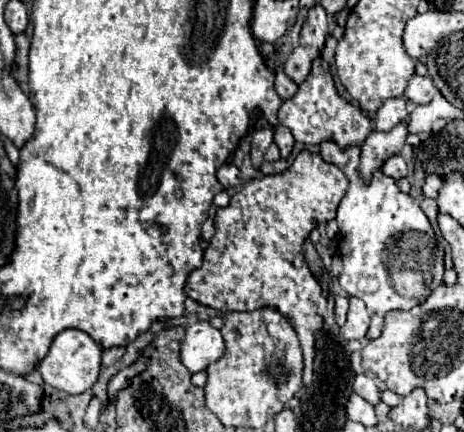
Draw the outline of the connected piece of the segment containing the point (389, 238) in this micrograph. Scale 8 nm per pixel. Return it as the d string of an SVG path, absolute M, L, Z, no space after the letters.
M325 141L321 143L321 157L327 163L337 165L349 179L347 193L337 209L337 223L339 223L339 251L343 259L343 273L339 277L341 287L351 295L365 301L367 311L371 315L371 327L367 331L369 339L377 339L383 329L383 317L385 313L393 309L413 309L415 305L421 305L431 295L431 285L435 287L443 279L443 251L437 251L437 239L431 229L429 219L421 211L417 199L411 195L399 191L397 181L393 177L387 177L381 169L377 169L369 183L365 183L359 177L359 155L361 147L347 147L339 149L335 143Z

